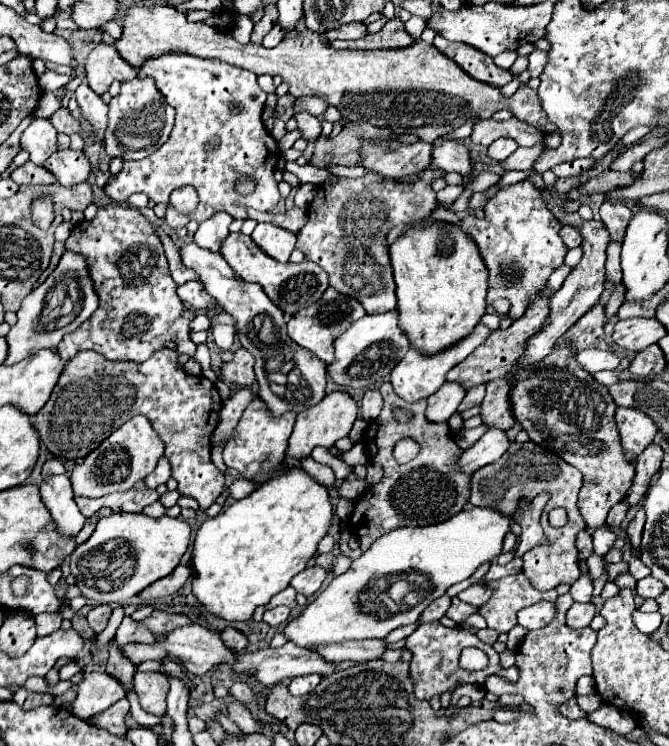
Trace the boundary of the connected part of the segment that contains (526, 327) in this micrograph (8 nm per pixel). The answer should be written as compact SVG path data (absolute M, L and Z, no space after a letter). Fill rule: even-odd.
M543 298L539 302L535 302L519 320L515 320L507 330L493 330L487 340L475 348L469 358L465 358L463 362L459 362L455 368L451 368L447 372L447 380L449 382L459 382L465 390L477 386L477 384L485 384L487 380L493 380L493 378L501 378L501 376L507 376L507 372L513 370L513 366L517 364L517 354L523 354L523 348L525 348L525 342L529 336L533 336L545 322L549 314L549 298Z

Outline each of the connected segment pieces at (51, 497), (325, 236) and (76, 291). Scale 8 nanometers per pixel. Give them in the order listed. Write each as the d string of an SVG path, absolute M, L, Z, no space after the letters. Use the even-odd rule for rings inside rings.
M65 474L45 476L41 484L41 496L63 536L75 536L83 528L85 516L75 504L71 480Z
M435 168L425 170L415 182L387 180L381 176L327 180L325 184L319 186L317 196L307 210L307 224L297 232L297 248L305 254L307 260L313 260L323 270L327 270L329 284L335 290L349 294L351 298L357 298L359 302L363 302L367 314L393 310L395 308L395 282L393 282L385 236L389 228L403 224L403 222L415 222L419 218L429 216L435 210L435 192L429 186L433 178L437 178Z
M65 250L59 260L59 266L49 274L49 278L41 286L37 286L31 294L25 296L25 302L17 312L19 320L7 334L9 354L5 364L19 362L21 358L27 358L29 354L41 348L57 348L61 338L67 332L73 332L75 328L79 328L97 310L97 306L99 306L99 296L89 276L87 258L79 252ZM61 318L63 318L63 324L59 322Z

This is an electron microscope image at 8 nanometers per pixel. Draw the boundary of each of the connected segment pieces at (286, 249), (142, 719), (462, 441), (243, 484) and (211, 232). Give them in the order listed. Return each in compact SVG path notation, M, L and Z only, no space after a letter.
M273 222L257 224L251 236L257 246L261 246L261 250L271 254L271 258L277 258L279 262L287 262L291 250L295 248L295 234L281 226L275 226Z
M131 689L126 698L130 703L130 713L133 719L142 727L152 727L162 725L160 717L146 713L140 706L138 697L133 689Z
M481 424L479 428L473 428L473 430L463 430L463 434L457 438L457 446L459 448L463 448L463 450L467 450L467 448L471 448L485 432L487 432L487 428L489 426L485 426L485 424Z
M235 480L229 488L229 496L233 498L233 500L241 500L241 498L245 498L249 492L253 492L255 490L255 484L251 482L251 480Z
M217 212L211 218L207 218L205 222L201 222L197 232L195 232L197 246L211 250L211 252L219 252L221 244L229 236L229 224L231 222L233 222L233 218L227 212Z

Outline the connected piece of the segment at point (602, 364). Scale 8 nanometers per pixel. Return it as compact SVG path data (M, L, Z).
M591 348L591 350L581 350L577 352L577 362L587 370L587 372L597 372L597 370L613 370L619 366L619 356L615 356L613 352L607 352L607 350L597 350L597 348Z

